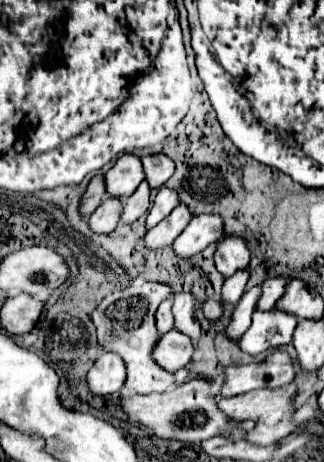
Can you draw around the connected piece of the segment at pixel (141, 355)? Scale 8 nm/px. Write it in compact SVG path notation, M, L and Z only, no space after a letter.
M145 283L141 287L125 287L121 291L115 291L107 295L101 305L93 311L93 323L97 327L99 345L107 347L115 353L119 353L127 363L127 383L125 389L135 391L139 395L147 393L163 393L167 387L175 385L175 377L169 371L163 371L163 367L157 365L153 359L153 349L161 337L161 333L155 327L155 311L157 307L173 295L173 289L165 283Z

